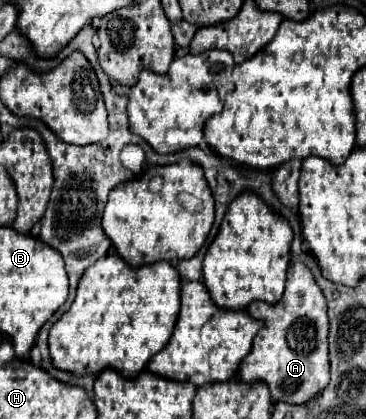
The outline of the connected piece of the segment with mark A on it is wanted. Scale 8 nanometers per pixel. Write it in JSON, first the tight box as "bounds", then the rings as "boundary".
{"bounds":[240,263,330,403],"boundary":[[[292,263],[288,267],[288,279],[284,297],[278,303],[252,301],[248,313],[264,321],[252,343],[252,351],[240,365],[240,379],[254,381],[264,379],[270,387],[274,401],[284,403],[306,403],[316,397],[330,381],[330,361],[328,361],[328,315],[326,299],[316,285],[312,271],[302,263]]]}

